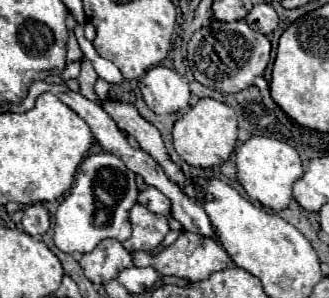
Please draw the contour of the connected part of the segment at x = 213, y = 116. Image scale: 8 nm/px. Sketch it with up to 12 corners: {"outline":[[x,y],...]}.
{"outline":[[199,100],[173,144],[195,168],[221,166],[237,144],[233,108]]}

